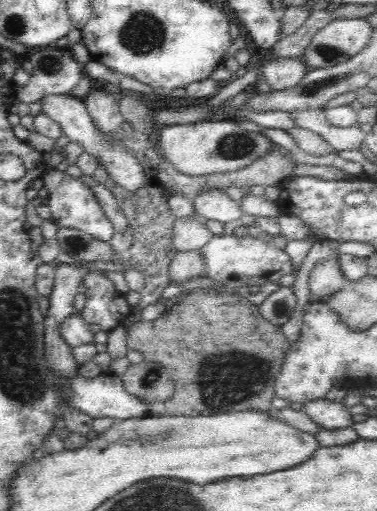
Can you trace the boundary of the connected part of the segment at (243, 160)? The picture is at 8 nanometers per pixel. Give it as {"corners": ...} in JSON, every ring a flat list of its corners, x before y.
{"corners":[[217,118,191,124,166,125,159,136,160,155,169,161,177,172,185,176,209,176,223,172,243,170,261,156,272,152,275,144,259,131,245,131,235,120]]}

